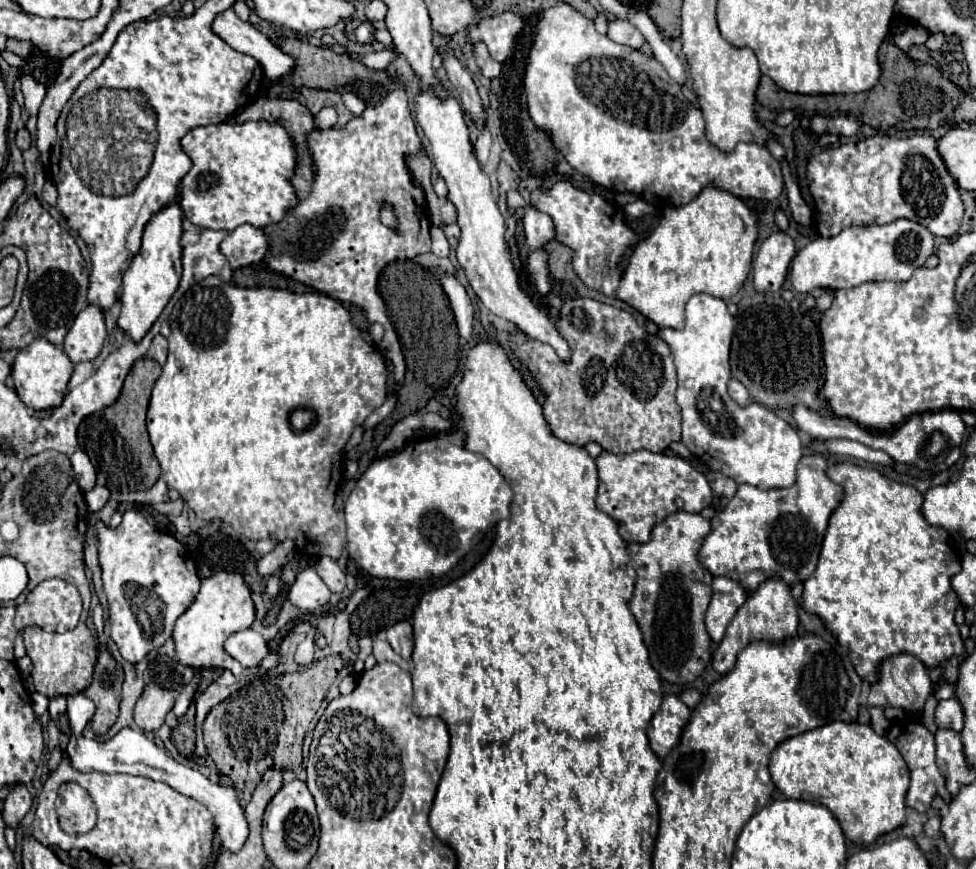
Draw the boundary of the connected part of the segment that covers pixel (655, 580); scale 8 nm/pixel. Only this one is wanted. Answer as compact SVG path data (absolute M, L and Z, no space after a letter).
M675 512L667 516L659 526L653 528L651 540L647 544L629 544L629 556L633 562L633 568L637 572L635 592L629 600L629 610L635 614L641 630L643 630L643 642L649 648L649 660L651 666L659 672L661 678L673 684L689 684L695 680L697 674L703 672L705 664L711 658L711 638L705 630L705 612L711 600L711 572L701 566L697 560L697 552L701 548L703 538L711 532L711 522L699 514L689 512Z

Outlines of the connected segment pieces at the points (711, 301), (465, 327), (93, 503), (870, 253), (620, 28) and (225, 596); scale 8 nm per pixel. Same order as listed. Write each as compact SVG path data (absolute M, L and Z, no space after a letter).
M693 294L687 302L687 320L683 330L665 328L659 332L675 356L675 368L679 376L677 402L681 406L683 416L683 444L691 450L693 456L701 458L707 468L719 470L737 484L751 484L761 490L769 488L789 488L797 480L797 464L803 456L803 444L797 436L797 430L791 428L785 420L781 420L775 412L761 404L749 404L745 408L737 406L727 394L727 382L731 378L729 368L729 346L735 330L735 320L727 312L727 302L715 298L711 294Z
M441 274L439 282L441 282L441 286L443 286L443 290L451 302L455 322L459 328L459 336L469 340L473 336L473 304L471 304L471 298L467 296L465 288L453 276Z
M95 486L91 492L85 494L85 502L91 512L99 512L109 502L109 490Z
M907 218L893 220L885 226L849 226L833 238L817 238L803 246L791 262L793 290L807 294L813 288L855 288L865 282L905 282L913 272L925 266L925 260L935 252L935 236L921 224Z
M611 20L609 22L609 32L607 36L617 42L617 44L625 44L633 50L639 50L643 44L645 44L645 38L643 34L633 26L629 24L627 20Z
M237 572L229 574L215 574L205 580L201 580L201 590L195 598L195 602L187 608L185 614L179 616L173 630L173 642L175 652L181 664L189 668L223 668L231 670L233 674L241 674L243 666L223 650L223 640L239 632L243 628L249 628L255 622L255 604L251 600L251 590L245 584L243 576Z

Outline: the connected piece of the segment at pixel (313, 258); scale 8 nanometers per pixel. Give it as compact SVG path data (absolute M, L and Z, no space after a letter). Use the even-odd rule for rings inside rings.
M397 86L393 92L377 108L367 108L361 116L353 118L343 130L313 130L307 134L307 146L313 160L313 184L311 194L297 202L293 208L287 210L287 216L263 228L269 240L269 248L265 254L265 264L285 274L305 286L315 288L339 302L351 302L363 308L369 322L379 322L385 326L385 336L379 344L379 350L385 358L389 358L395 366L393 378L395 382L403 382L405 376L405 362L401 356L401 346L397 334L387 318L385 304L377 294L377 278L379 272L393 260L412 259L419 254L431 252L431 238L429 238L429 216L425 208L423 190L413 184L409 168L405 164L407 154L417 154L421 146L421 136L417 132L415 120L407 106L407 94L403 86ZM381 208L393 208L397 216L395 230L381 224Z

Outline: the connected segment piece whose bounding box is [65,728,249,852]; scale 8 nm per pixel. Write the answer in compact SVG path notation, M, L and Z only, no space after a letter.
M123 728L121 732L117 732L107 742L99 742L99 740L85 738L85 736L71 736L65 752L71 758L73 768L77 768L79 772L97 770L97 772L107 772L107 774L121 772L121 774L145 776L145 778L151 778L151 780L157 780L157 782L165 782L171 788L175 788L177 792L199 800L213 814L215 826L217 826L217 834L221 838L221 846L227 852L239 852L243 848L247 836L249 836L249 824L245 820L245 810L239 806L239 800L237 800L237 795L233 792L233 788L223 788L219 784L213 784L201 772L179 764L169 754L165 754L163 748L159 748L153 740L149 740L139 730Z

